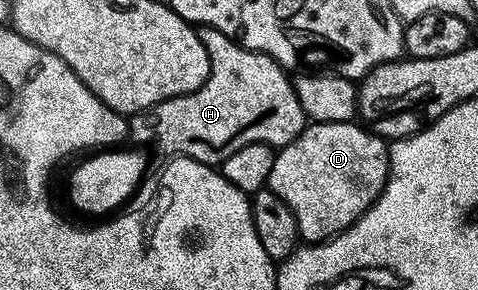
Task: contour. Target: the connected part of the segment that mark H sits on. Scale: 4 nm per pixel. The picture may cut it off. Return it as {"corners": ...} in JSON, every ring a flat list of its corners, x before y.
{"corners":[[209,26,199,27,198,33,210,56,210,76,193,94,168,98,147,112,131,115,128,118,128,138,136,142,157,142,165,150,165,155,193,158,209,164,225,162,231,154,238,152,238,148,246,148,246,144,251,142,264,142,273,148,292,143,304,131,306,117,295,94,293,79,284,75,287,74,285,67,269,54,248,50]]}

